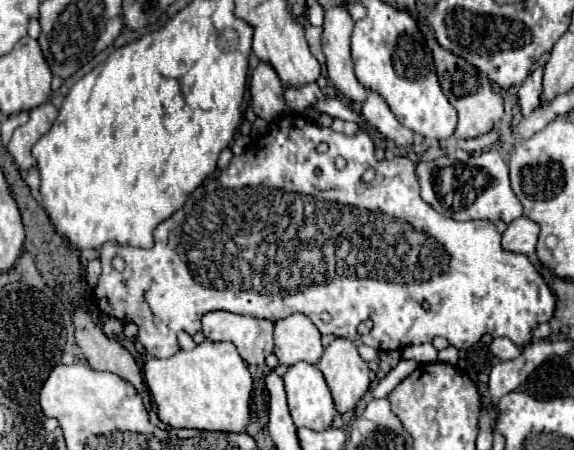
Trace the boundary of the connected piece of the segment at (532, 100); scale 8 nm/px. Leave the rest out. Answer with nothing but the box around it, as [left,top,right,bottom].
[518,67,544,117]

